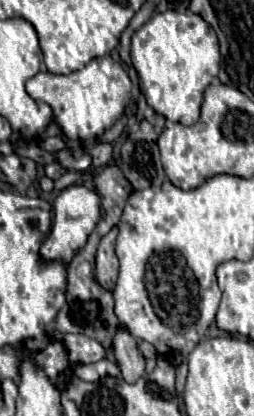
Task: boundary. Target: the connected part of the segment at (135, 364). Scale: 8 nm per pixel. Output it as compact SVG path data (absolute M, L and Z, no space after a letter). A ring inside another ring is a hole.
M118 328L118 334L114 334L112 350L114 350L118 366L122 364L124 380L136 382L144 374L144 356L136 346L136 338L126 328ZM124 332L128 336L124 336Z

